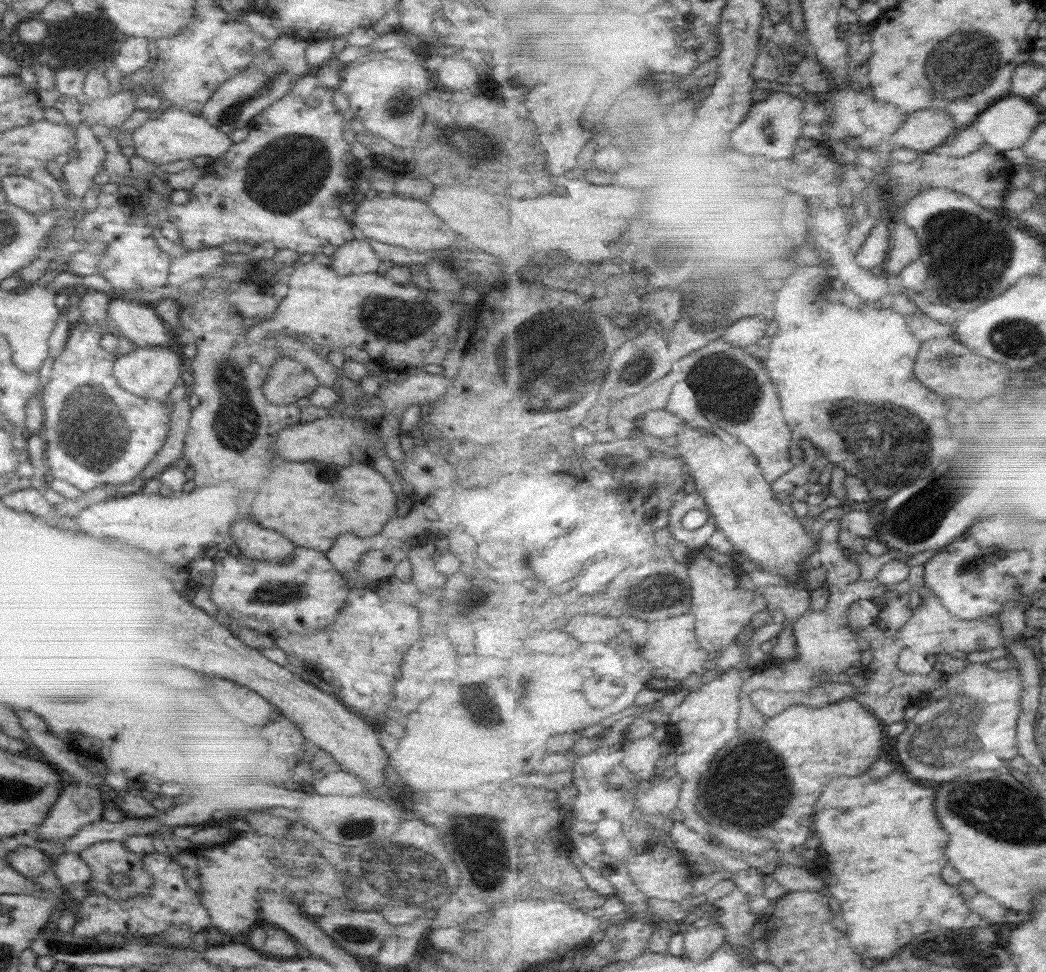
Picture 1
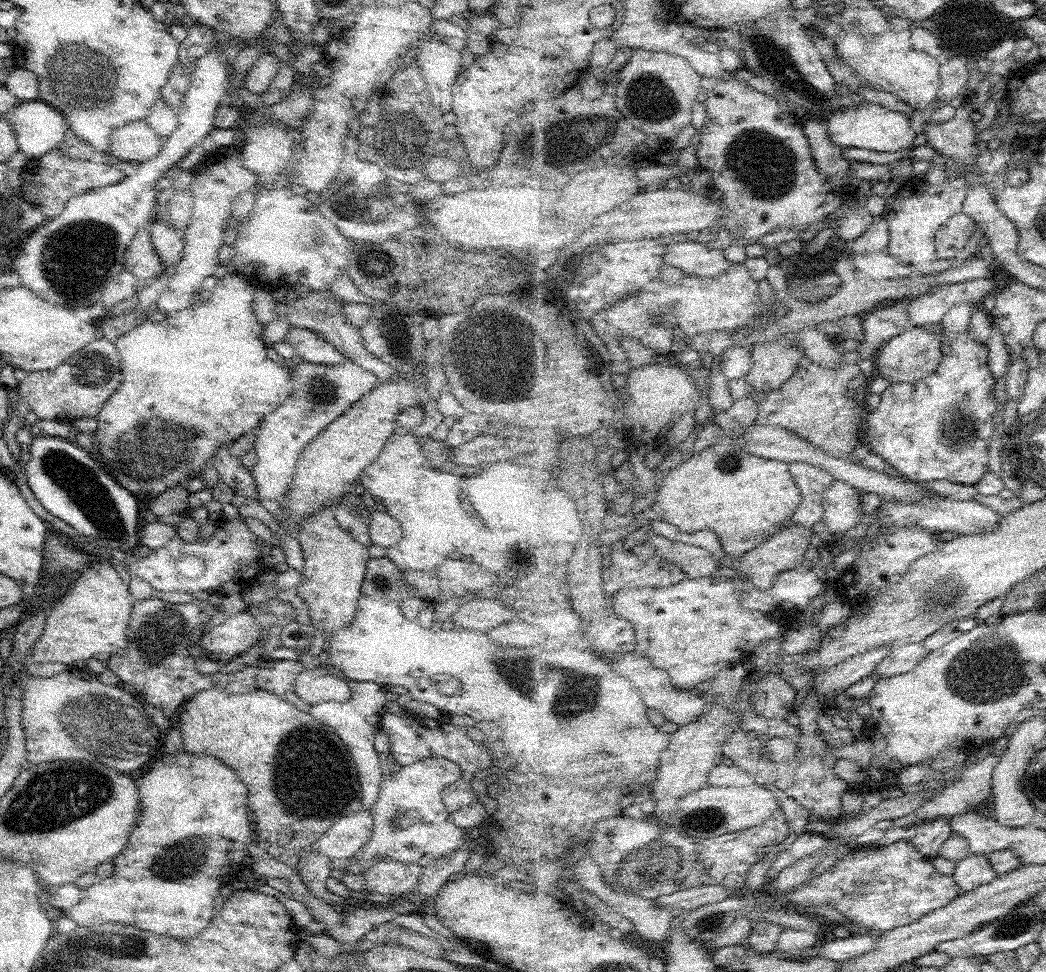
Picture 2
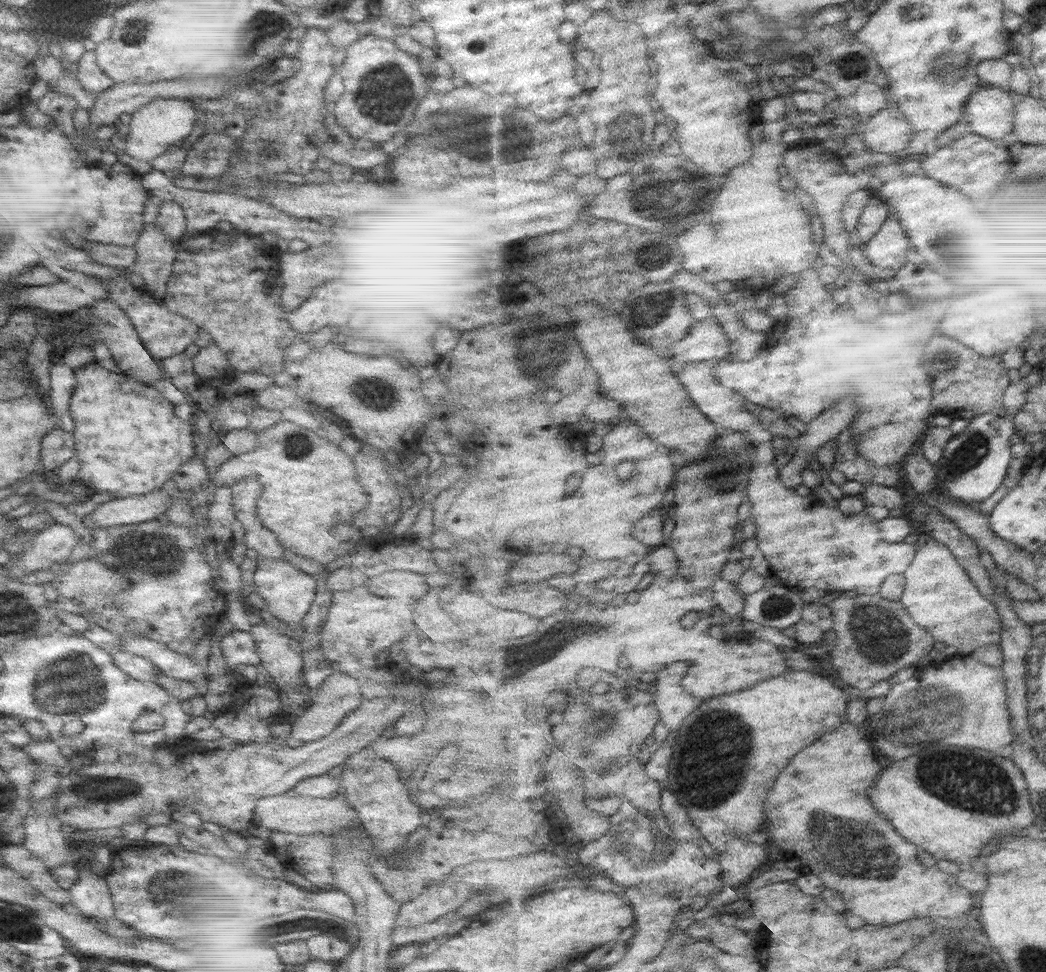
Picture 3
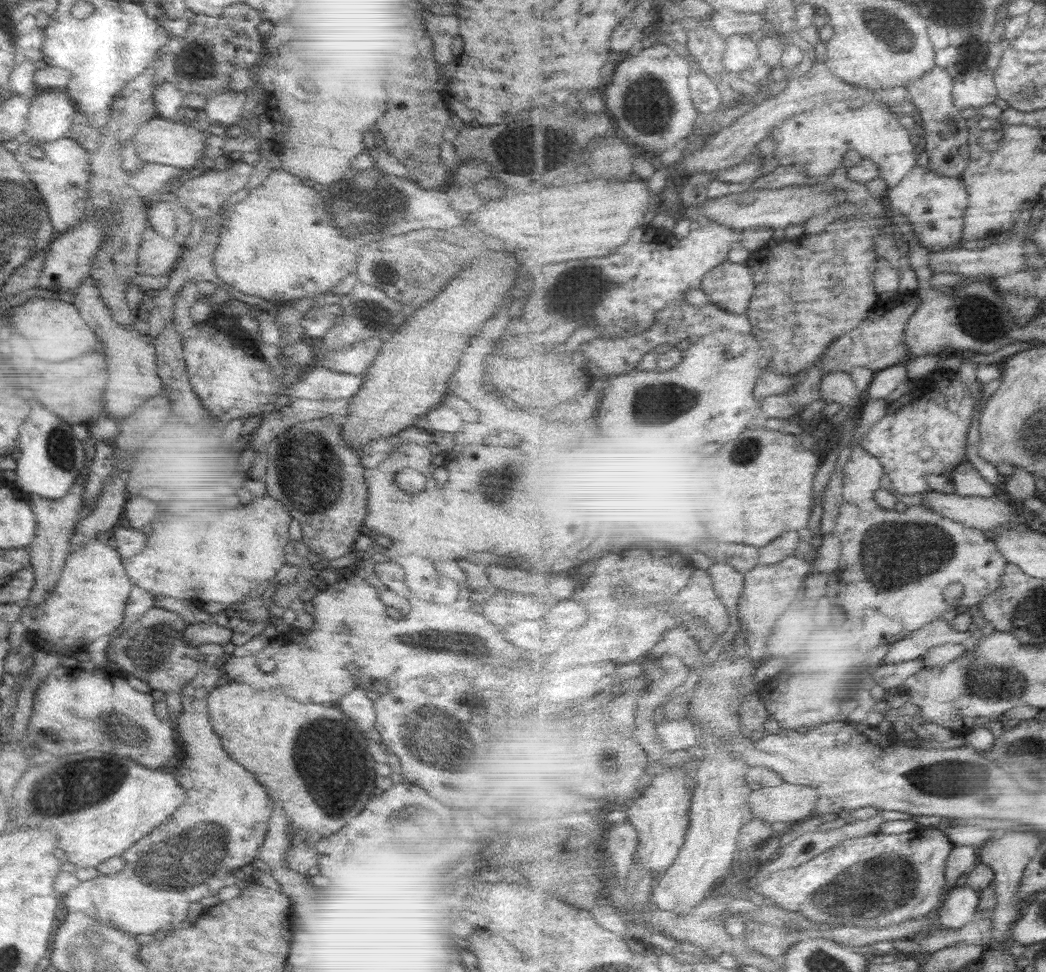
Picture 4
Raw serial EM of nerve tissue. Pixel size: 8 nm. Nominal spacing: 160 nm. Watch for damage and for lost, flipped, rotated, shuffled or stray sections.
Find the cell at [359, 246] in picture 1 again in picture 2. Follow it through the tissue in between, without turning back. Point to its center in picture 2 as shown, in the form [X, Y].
[694, 258]

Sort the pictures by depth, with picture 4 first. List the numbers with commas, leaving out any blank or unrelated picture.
4, 3, 2, 1

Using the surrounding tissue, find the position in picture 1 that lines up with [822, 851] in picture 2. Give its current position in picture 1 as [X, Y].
[229, 859]

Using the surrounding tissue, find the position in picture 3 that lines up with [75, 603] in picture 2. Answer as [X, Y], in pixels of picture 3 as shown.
[959, 593]

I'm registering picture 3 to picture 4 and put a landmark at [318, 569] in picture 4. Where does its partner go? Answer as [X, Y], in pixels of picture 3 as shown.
[716, 559]

